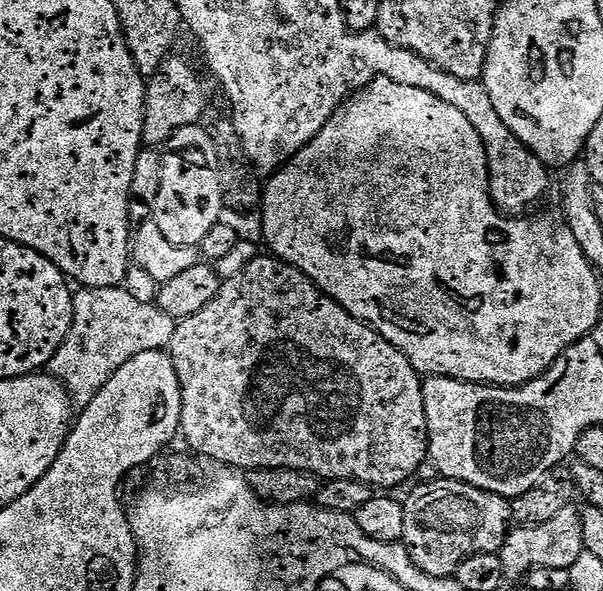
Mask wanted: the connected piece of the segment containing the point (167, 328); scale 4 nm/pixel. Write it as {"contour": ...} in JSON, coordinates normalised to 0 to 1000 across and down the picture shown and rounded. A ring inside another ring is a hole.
{"contour":[[[201,484],[196,487],[133,487],[119,504],[119,553],[114,555],[109,572],[103,579],[103,585],[90,599],[90,606],[80,614],[78,628],[93,640],[106,653],[114,672],[121,679],[129,680],[128,685],[138,687],[159,672],[163,660],[169,660],[169,653],[176,653],[176,646],[192,628],[202,619],[209,619],[209,613],[216,613],[216,606],[222,606],[237,596],[264,596],[277,591],[280,579],[285,577],[285,567],[292,557],[294,543],[285,541],[275,531],[269,531],[269,525],[260,521],[257,513],[245,511],[237,514],[229,503],[219,494],[211,494],[211,486]]]}

